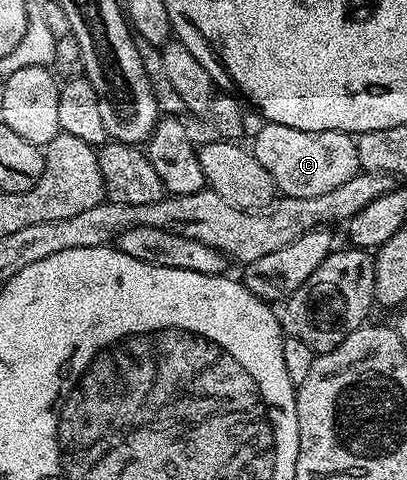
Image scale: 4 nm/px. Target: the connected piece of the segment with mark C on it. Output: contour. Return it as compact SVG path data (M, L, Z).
M265 123L264 129L256 136L256 148L254 155L262 166L270 174L270 178L276 183L277 189L284 196L294 198L314 198L318 194L326 194L354 178L361 171L358 162L358 150L356 141L346 132L307 132L306 130L294 130L294 126L282 126L281 124Z

